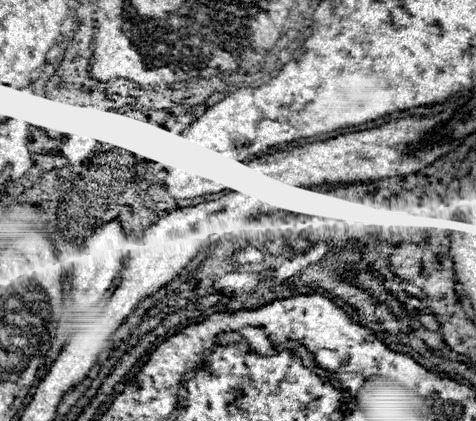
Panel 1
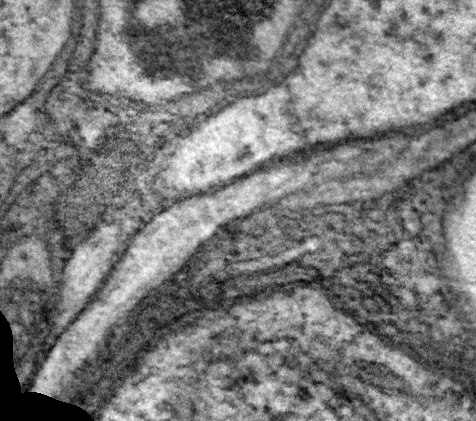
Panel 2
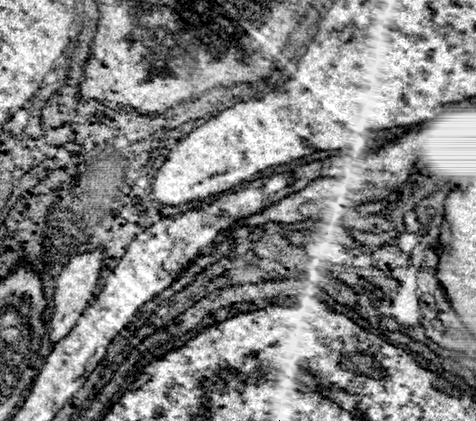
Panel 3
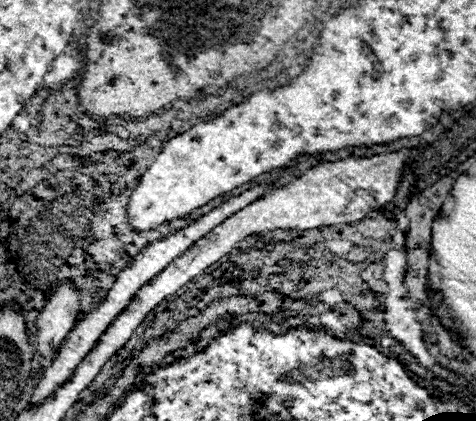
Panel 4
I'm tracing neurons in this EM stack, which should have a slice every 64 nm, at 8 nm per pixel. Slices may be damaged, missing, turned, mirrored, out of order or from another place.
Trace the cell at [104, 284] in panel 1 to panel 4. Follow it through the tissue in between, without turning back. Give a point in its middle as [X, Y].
[57, 320]

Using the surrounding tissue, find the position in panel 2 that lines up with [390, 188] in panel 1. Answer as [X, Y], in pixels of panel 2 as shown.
[394, 193]

